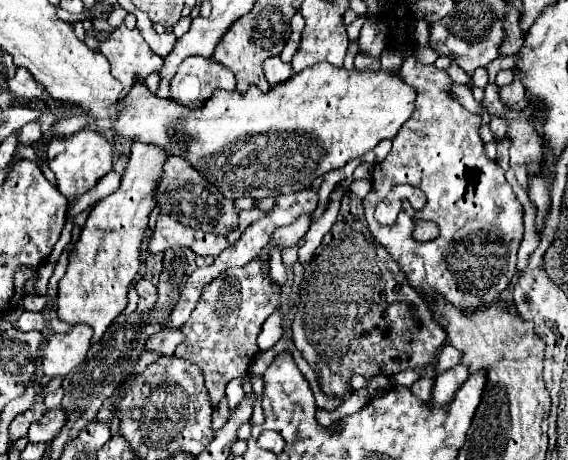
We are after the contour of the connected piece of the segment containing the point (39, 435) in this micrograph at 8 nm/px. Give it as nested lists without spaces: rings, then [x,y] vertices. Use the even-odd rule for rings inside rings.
[[[52,409],[50,413],[46,413],[40,421],[34,421],[28,429],[28,439],[30,443],[50,443],[52,437],[56,437],[56,433],[60,431],[60,425],[64,423],[64,413],[62,409]]]

